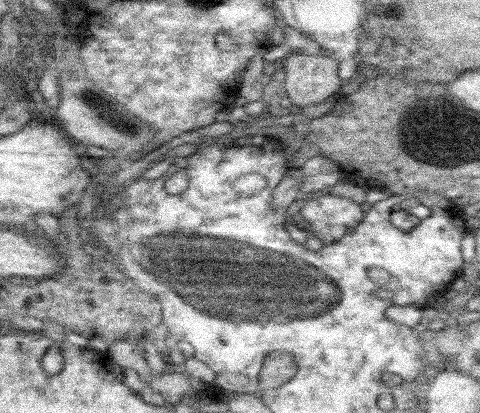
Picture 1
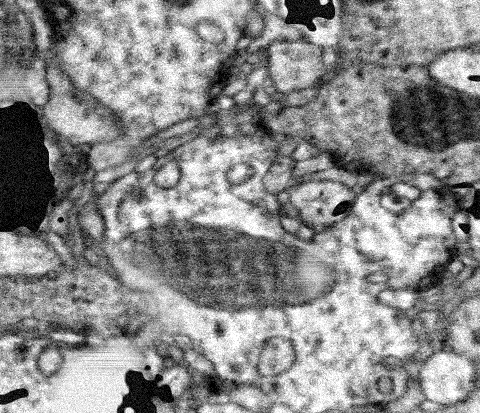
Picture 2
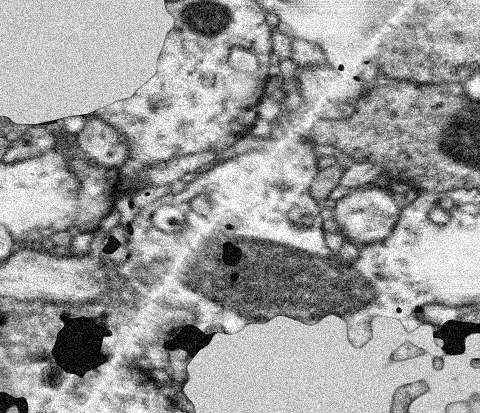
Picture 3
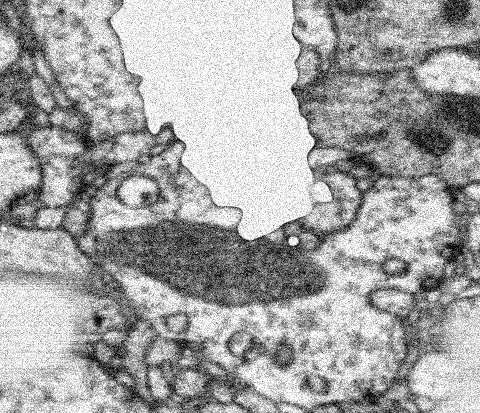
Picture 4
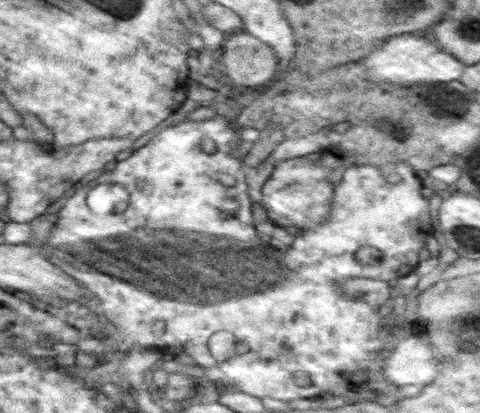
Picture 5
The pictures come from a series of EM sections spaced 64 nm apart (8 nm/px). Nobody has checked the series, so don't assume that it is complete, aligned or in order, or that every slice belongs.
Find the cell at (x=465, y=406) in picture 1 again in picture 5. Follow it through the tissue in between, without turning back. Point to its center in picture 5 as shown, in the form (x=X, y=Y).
(x=412, y=363)

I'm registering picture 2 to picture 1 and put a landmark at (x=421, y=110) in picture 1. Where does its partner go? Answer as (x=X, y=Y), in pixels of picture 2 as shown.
(x=407, y=92)

